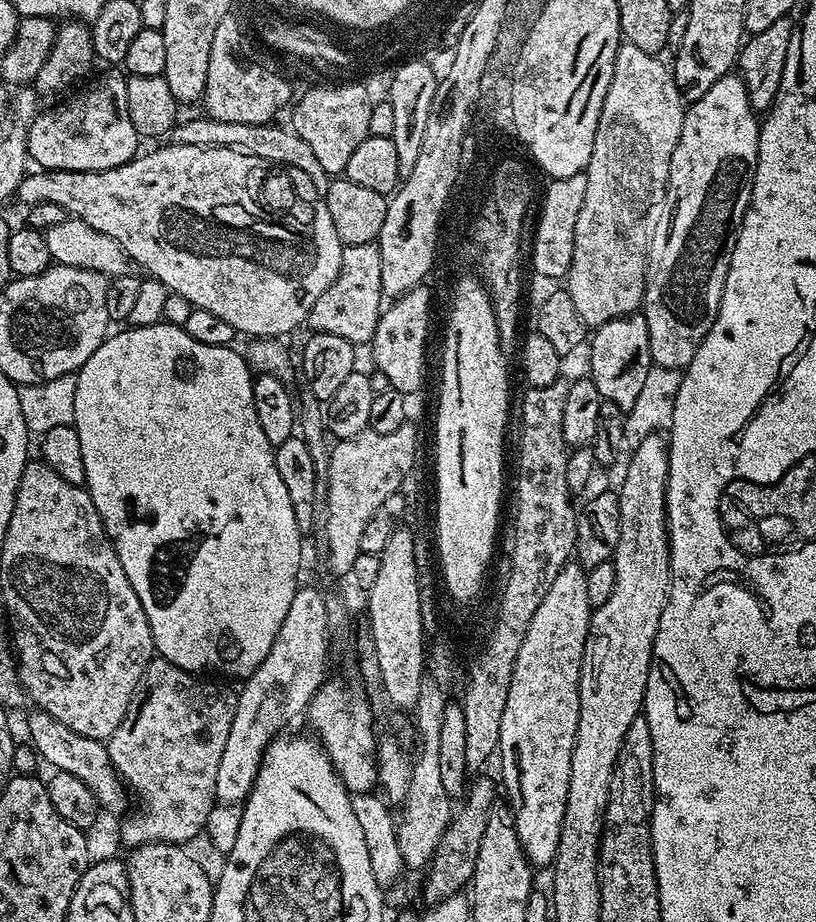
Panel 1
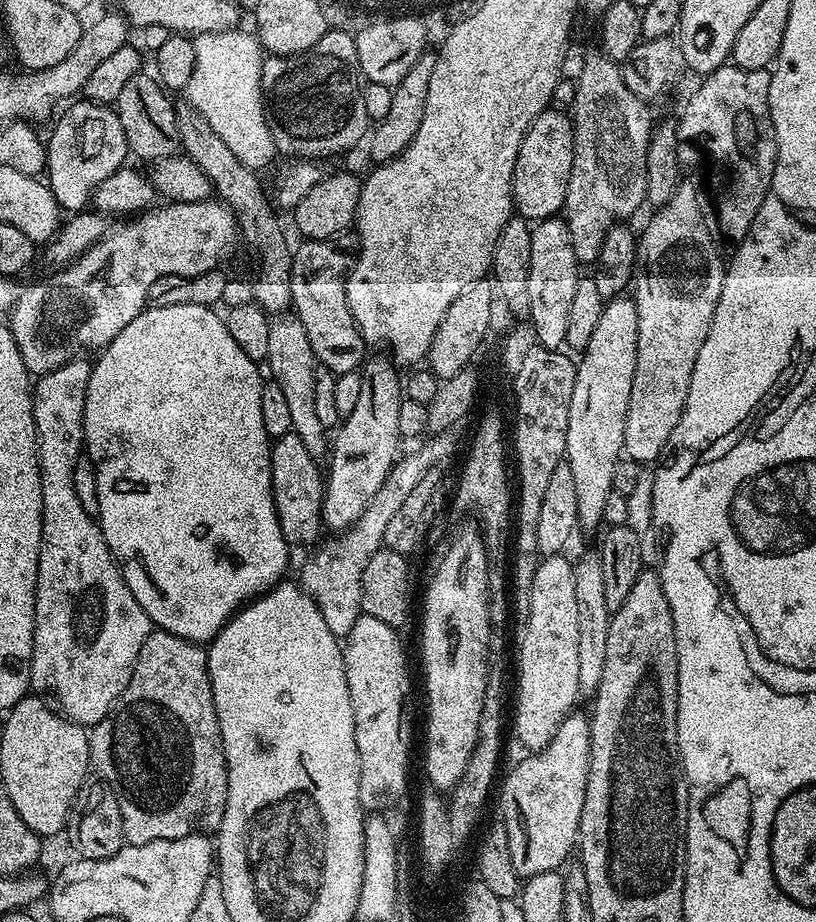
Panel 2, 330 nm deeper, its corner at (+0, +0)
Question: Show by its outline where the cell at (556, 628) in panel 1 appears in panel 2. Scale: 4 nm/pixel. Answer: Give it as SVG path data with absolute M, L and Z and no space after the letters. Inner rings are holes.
M621 294L605 303L602 318L590 337L590 346L584 348L576 365L574 395L570 398L570 422L566 426L566 450L564 451L570 474L574 474L574 486L578 494L578 525L581 529L592 528L603 521L606 498L612 493L614 470L622 460L628 392L634 386L634 366L638 362L638 310L631 295Z

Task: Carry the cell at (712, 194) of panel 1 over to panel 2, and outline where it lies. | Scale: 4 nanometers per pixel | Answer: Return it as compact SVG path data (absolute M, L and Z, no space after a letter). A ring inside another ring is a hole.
M678 183L668 204L651 213L636 242L638 362L634 386L628 392L623 455L641 466L659 461L674 426L678 426L698 350L710 334L710 322L722 294L726 260L720 257L706 196L705 200L698 185Z

